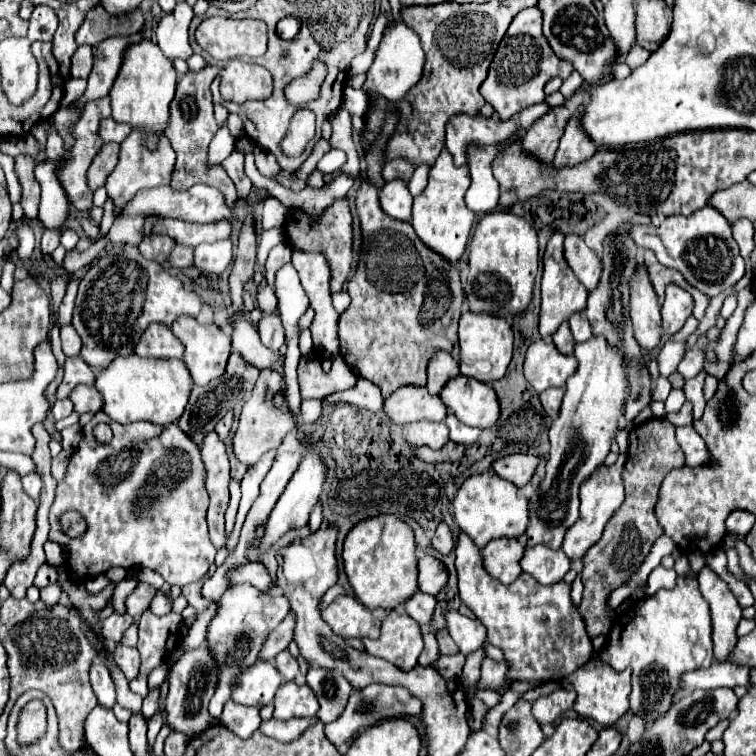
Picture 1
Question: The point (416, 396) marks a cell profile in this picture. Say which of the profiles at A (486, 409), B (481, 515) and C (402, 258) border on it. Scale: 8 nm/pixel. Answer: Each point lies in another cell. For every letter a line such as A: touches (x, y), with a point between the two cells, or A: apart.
A: touches (444, 403)
B: apart
C: touches (404, 385)

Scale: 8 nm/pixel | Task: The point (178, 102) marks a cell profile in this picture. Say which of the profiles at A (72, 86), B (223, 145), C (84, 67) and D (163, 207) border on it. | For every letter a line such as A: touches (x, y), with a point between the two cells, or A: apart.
A: apart
B: touches (207, 151)
C: apart
D: touches (205, 184)

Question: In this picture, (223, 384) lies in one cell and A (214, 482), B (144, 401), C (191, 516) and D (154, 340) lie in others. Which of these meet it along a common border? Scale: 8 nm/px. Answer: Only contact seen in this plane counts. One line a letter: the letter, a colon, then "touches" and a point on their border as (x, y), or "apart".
A: touches (204, 438)
B: touches (186, 404)
C: touches (187, 434)
D: apart

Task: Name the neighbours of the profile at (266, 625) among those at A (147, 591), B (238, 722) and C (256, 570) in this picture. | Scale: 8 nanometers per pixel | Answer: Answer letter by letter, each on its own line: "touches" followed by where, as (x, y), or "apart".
A: apart
B: touches (222, 709)
C: touches (249, 583)

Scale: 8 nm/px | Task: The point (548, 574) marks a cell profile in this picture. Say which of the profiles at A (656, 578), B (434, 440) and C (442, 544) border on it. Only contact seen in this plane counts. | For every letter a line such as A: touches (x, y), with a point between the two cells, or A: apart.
A: apart
B: apart
C: apart

